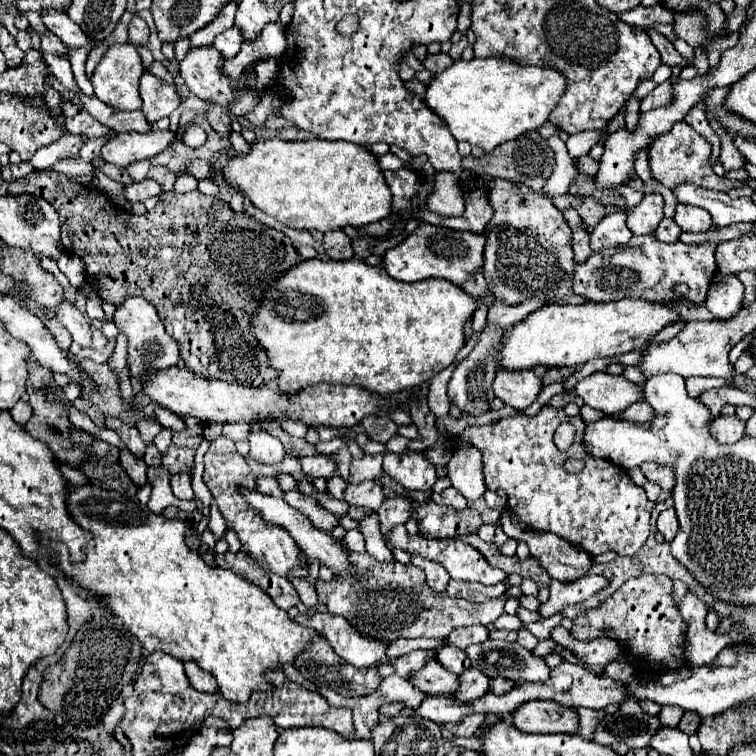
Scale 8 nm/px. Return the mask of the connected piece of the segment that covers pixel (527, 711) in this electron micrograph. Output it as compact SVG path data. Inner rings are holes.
M527 701L511 713L513 725L523 733L577 733L577 713L555 701Z

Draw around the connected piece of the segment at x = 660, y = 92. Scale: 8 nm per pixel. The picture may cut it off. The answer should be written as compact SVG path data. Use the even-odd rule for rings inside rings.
M677 77L671 79L671 83L661 83L657 85L651 95L645 97L645 101L641 101L641 107L639 107L639 113L645 113L645 111L651 111L659 105L667 105L667 101L671 99L671 89L673 89L673 83L677 81Z

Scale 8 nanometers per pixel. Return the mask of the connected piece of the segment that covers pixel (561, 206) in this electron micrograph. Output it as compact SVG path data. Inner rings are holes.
M569 193L565 195L554 196L551 198L553 204L562 212L565 212L565 209L578 209L584 203L582 197L574 197Z

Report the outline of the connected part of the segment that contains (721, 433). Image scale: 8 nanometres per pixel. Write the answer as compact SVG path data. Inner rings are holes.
M721 415L711 423L711 435L723 445L737 443L745 435L745 421L741 421L737 415Z

